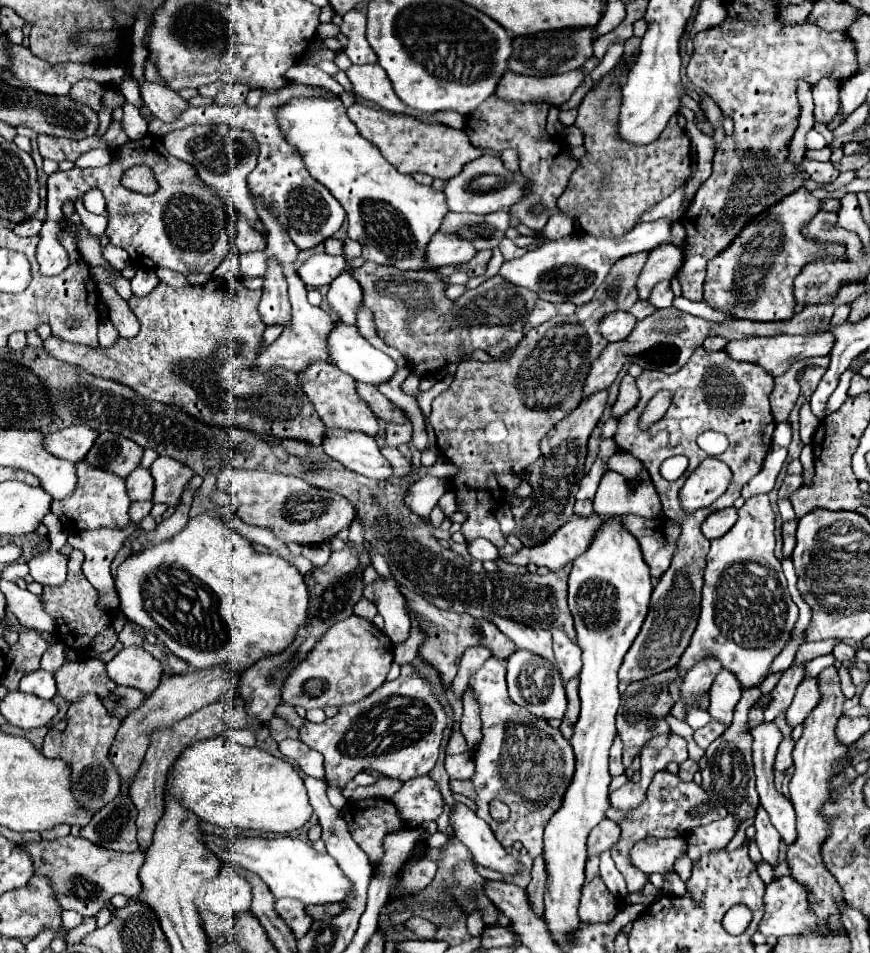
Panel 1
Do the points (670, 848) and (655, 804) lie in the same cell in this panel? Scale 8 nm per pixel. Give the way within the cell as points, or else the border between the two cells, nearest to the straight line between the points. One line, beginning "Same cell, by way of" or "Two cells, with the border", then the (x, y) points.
Two cells, with the border (649, 876), (632, 863), (632, 847), (635, 847), (636, 843), (647, 838), (687, 836)

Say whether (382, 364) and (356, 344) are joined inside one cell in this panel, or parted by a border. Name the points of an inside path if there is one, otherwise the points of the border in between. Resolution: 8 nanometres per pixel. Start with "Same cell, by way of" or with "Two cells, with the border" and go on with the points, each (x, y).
Same cell, by way of (368, 358)

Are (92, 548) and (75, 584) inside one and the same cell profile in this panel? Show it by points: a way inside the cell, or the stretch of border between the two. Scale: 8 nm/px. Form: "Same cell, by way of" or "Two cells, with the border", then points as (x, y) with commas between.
Two cells, with the border (74, 549), (80, 550), (84, 554), (85, 559), (82, 571), (97, 591), (97, 608), (110, 615)

